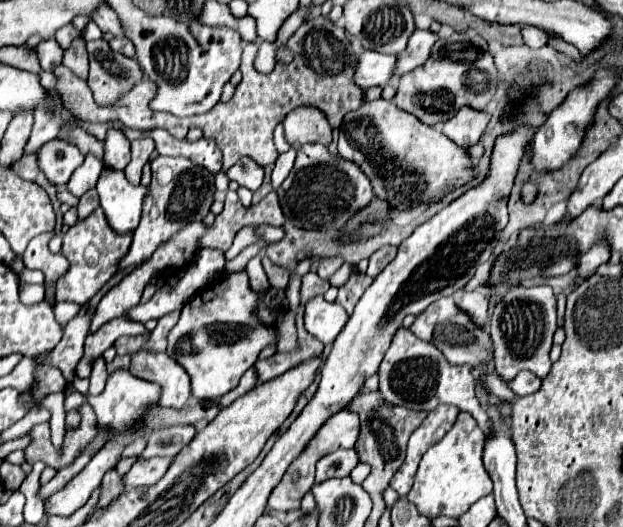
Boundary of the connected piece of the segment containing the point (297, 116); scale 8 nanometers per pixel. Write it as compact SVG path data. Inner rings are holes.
M297 108L293 110L285 122L285 138L287 142L293 144L307 144L307 142L317 142L323 146L331 144L331 126L325 120L325 116L321 116L321 112L313 110L313 108Z

